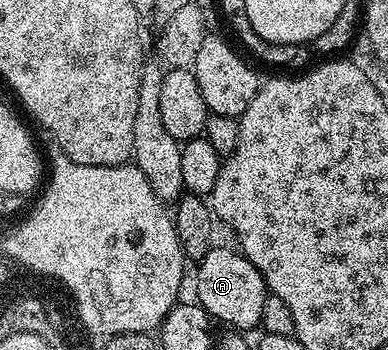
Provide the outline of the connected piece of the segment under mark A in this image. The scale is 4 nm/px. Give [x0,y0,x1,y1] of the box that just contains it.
[197,246,268,330]

